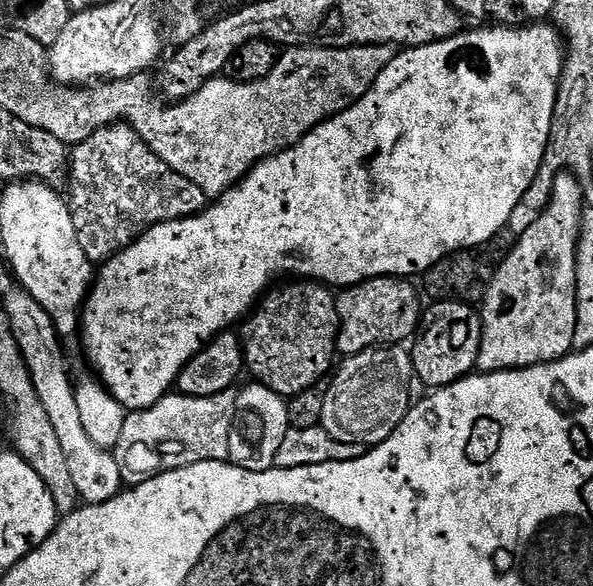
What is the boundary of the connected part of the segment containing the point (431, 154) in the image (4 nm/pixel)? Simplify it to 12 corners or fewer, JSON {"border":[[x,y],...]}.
{"border":[[562,32],[394,54],[214,207],[100,264],[126,412],[296,277],[420,276],[506,230]]}

